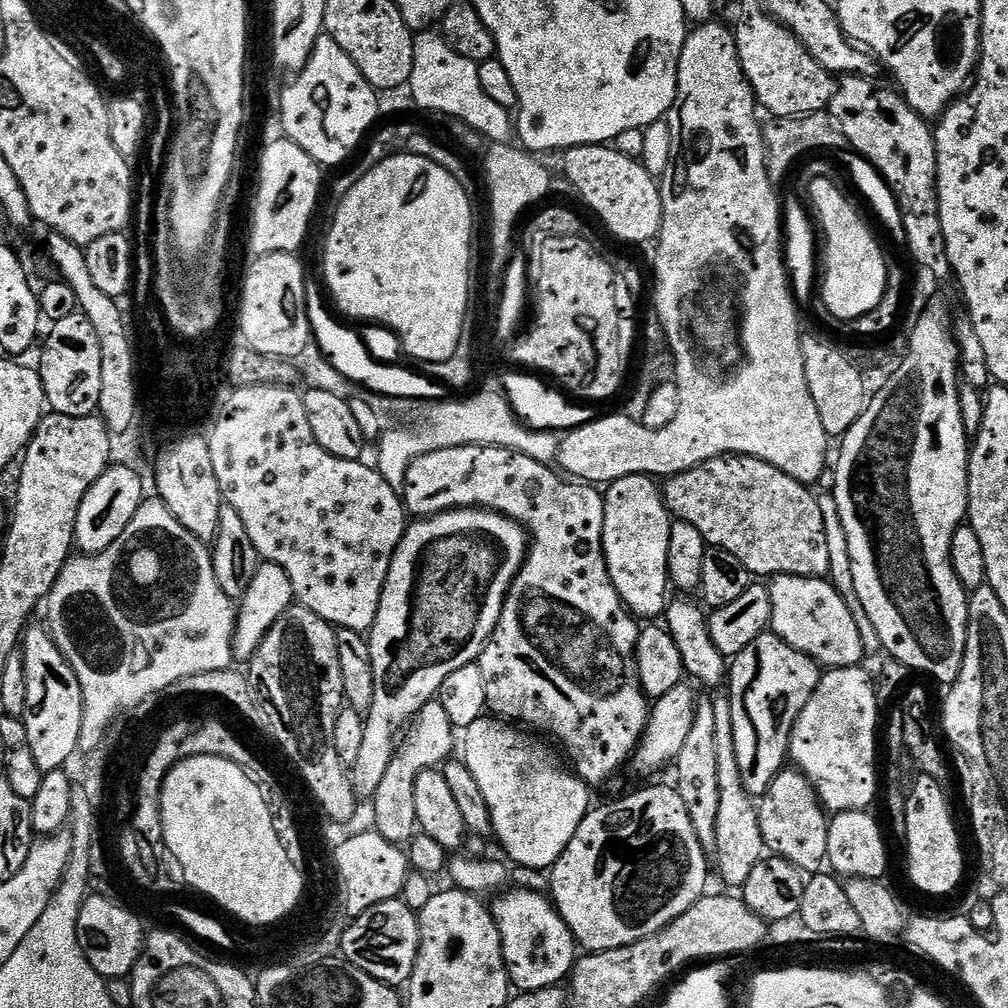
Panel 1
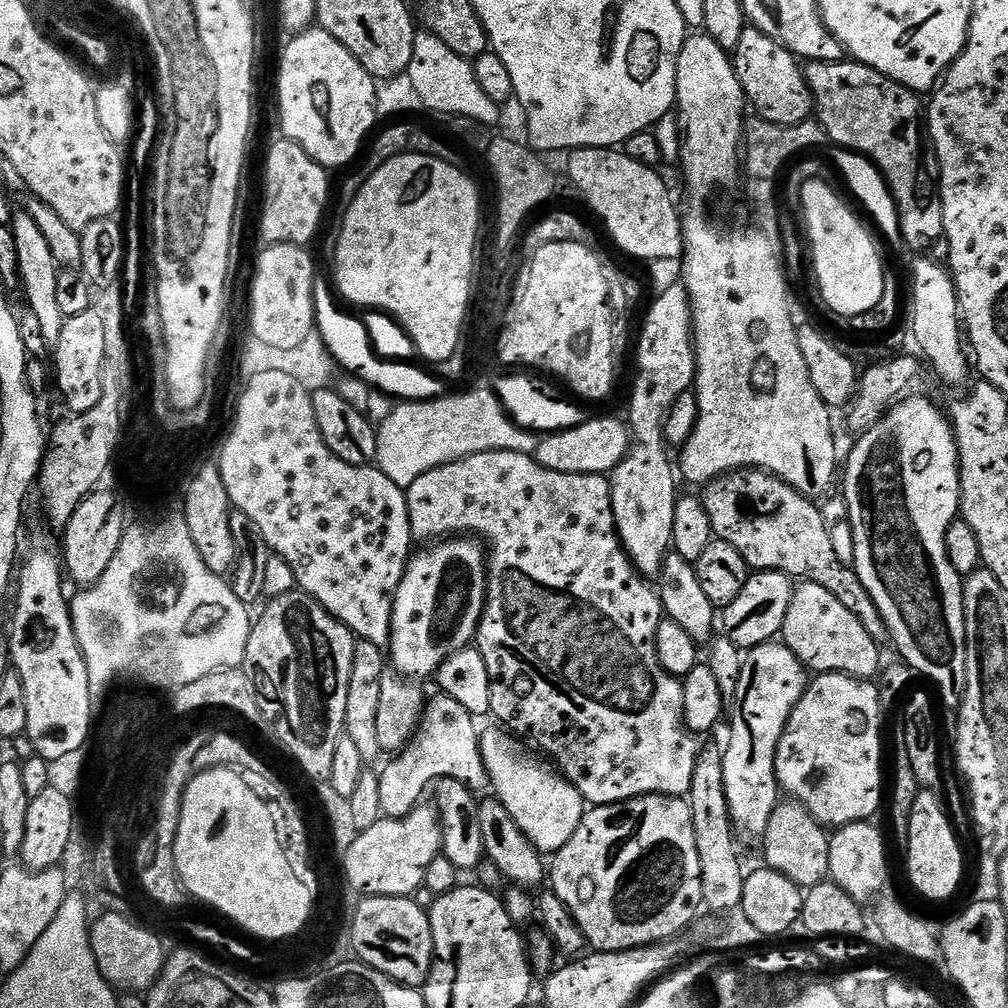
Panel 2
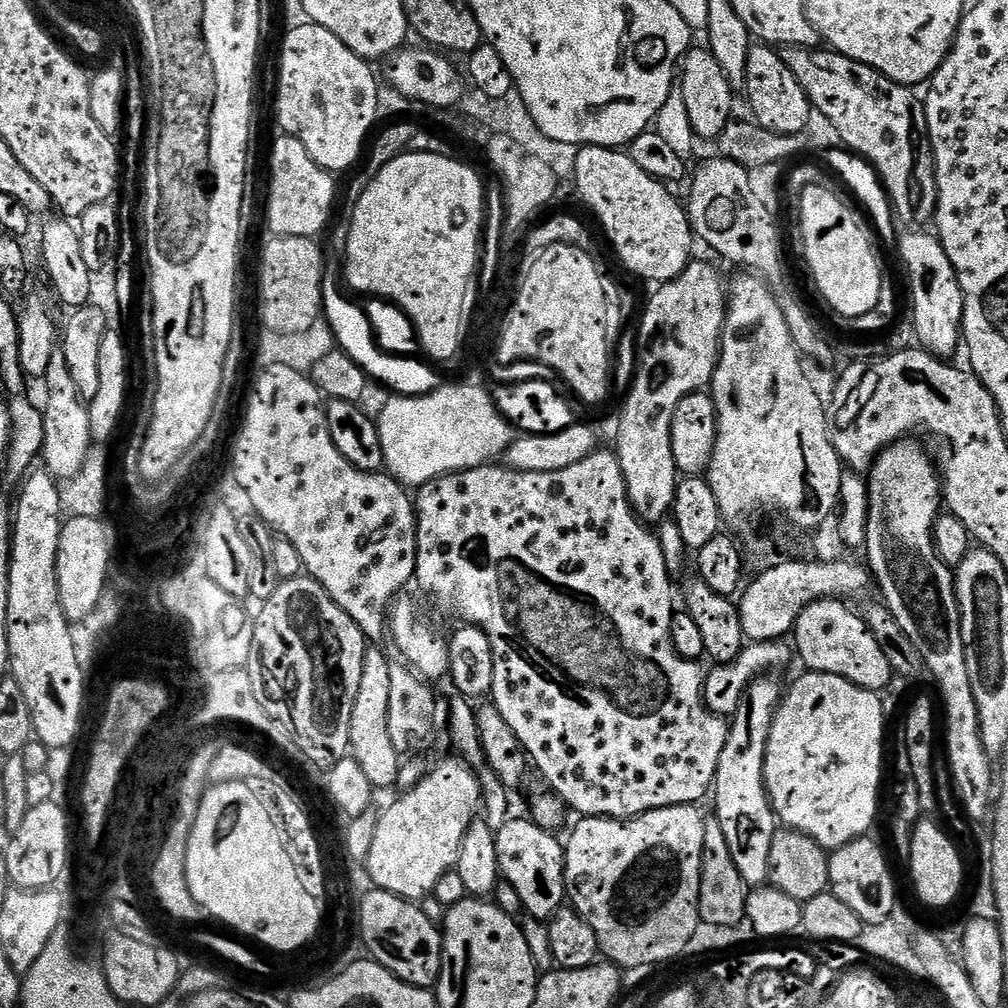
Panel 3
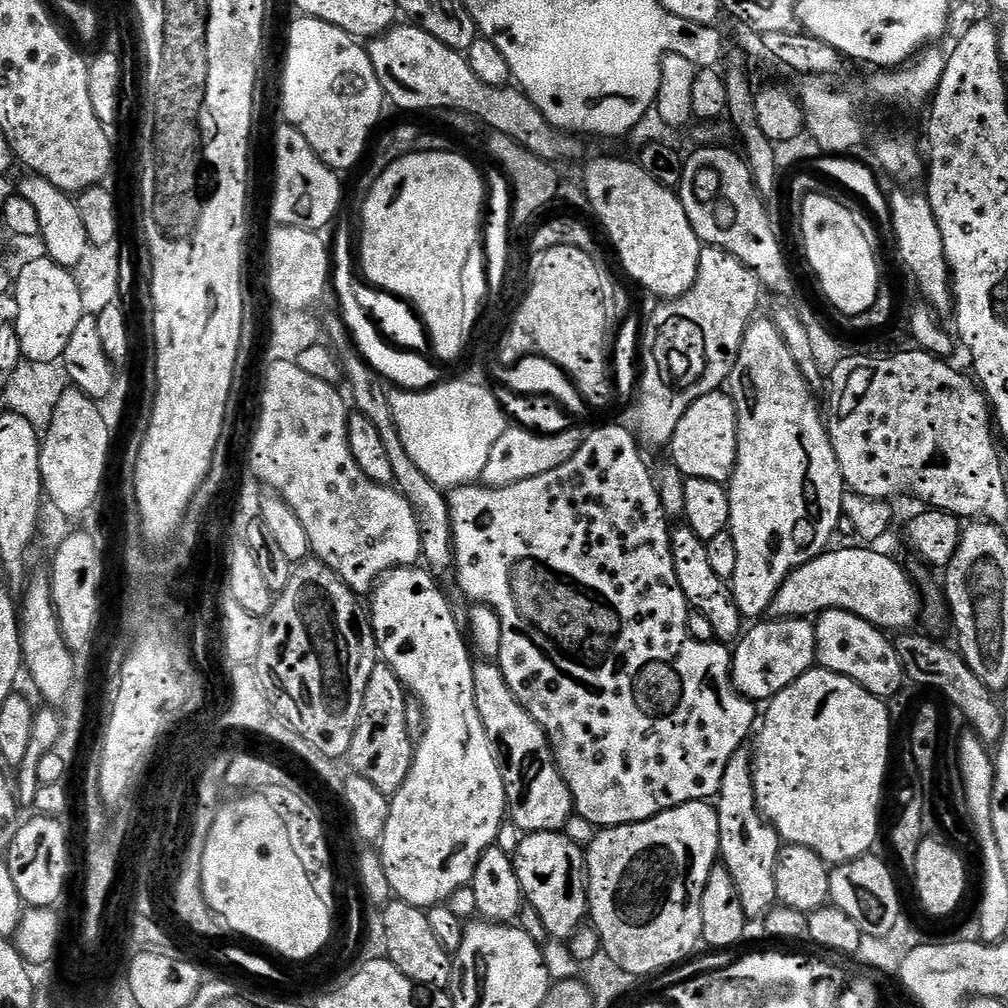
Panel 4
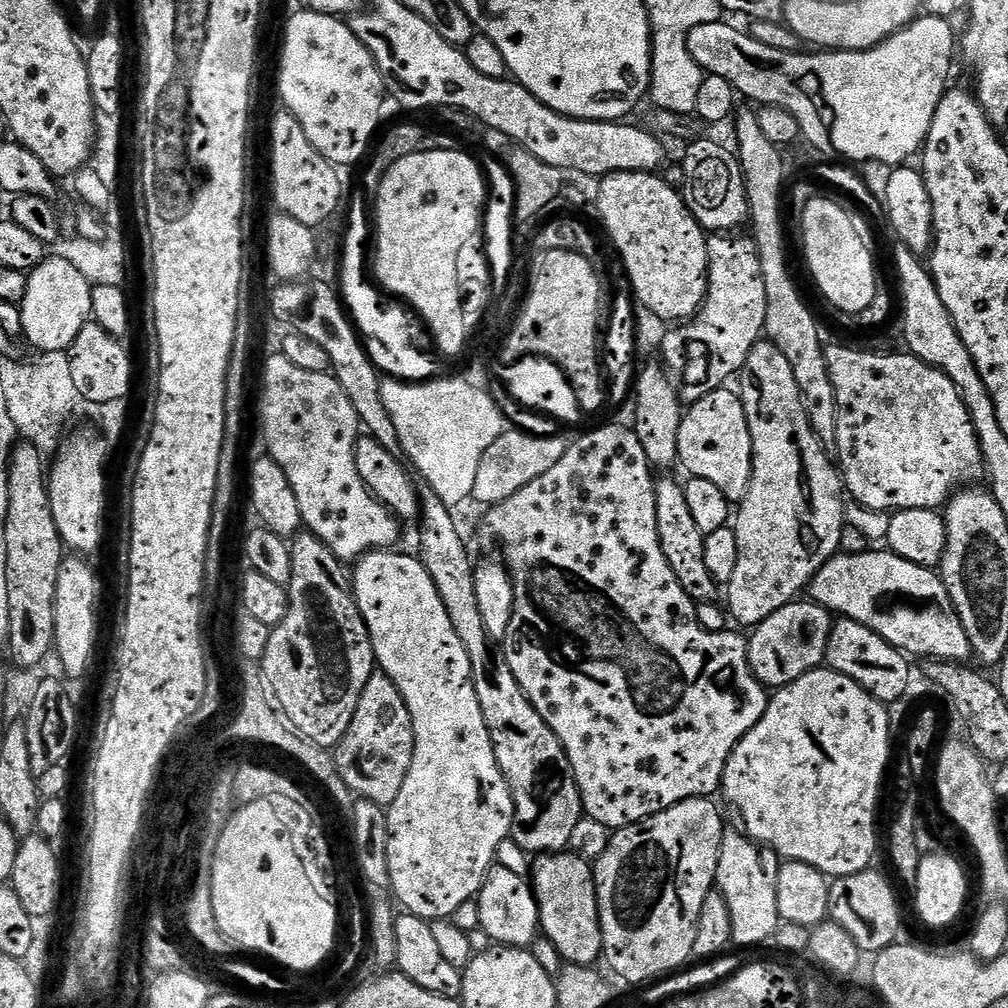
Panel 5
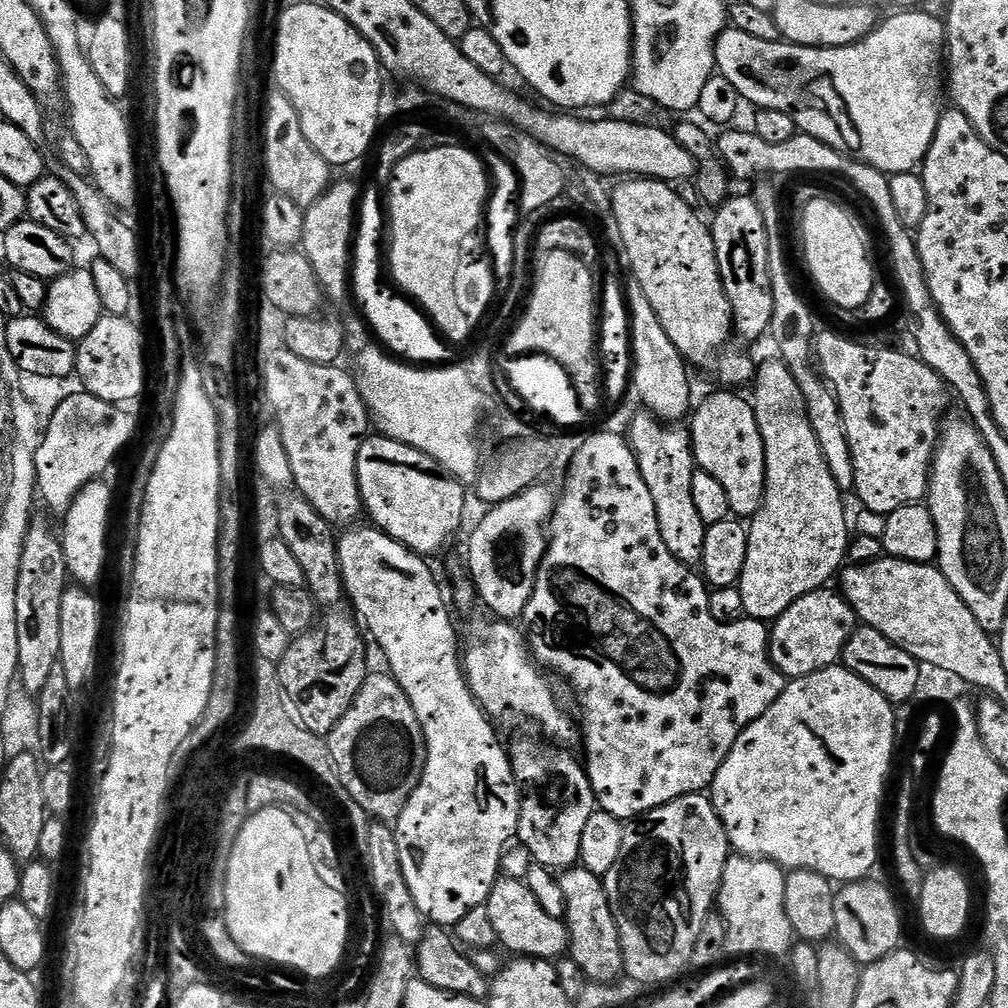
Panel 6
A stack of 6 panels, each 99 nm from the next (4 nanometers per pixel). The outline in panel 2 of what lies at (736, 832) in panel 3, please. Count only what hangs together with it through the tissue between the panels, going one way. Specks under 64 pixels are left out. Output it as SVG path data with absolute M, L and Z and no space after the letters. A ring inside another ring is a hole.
M769 642L747 649L742 678L738 678L734 697L736 705L730 708L732 741L728 748L723 749L722 770L732 827L743 839L745 836L748 840L763 841L766 826L770 826L770 814L774 814L782 796L776 778L778 746L786 730L786 722L790 722L790 714L794 706L798 706L809 683L810 676L804 663L783 642Z

